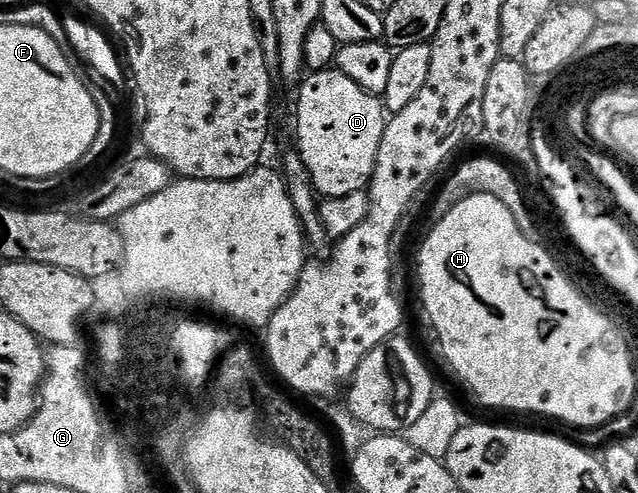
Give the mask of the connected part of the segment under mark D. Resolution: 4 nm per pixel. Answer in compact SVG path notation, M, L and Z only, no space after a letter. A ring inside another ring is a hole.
M338 70L309 72L297 90L295 151L303 158L318 193L328 198L368 189L387 123L384 103Z

